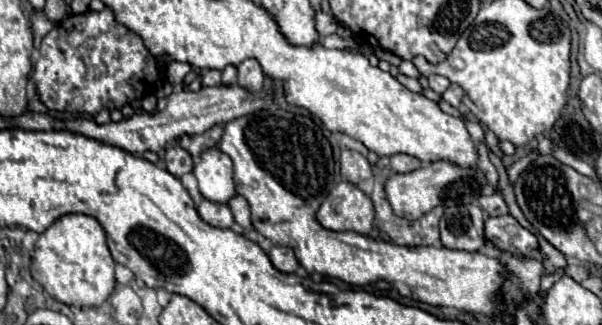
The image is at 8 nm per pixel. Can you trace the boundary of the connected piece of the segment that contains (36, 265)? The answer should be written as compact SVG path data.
M86 214L60 216L48 230L40 234L30 272L52 298L78 308L102 306L116 286L114 260L106 246L104 228L96 218Z

